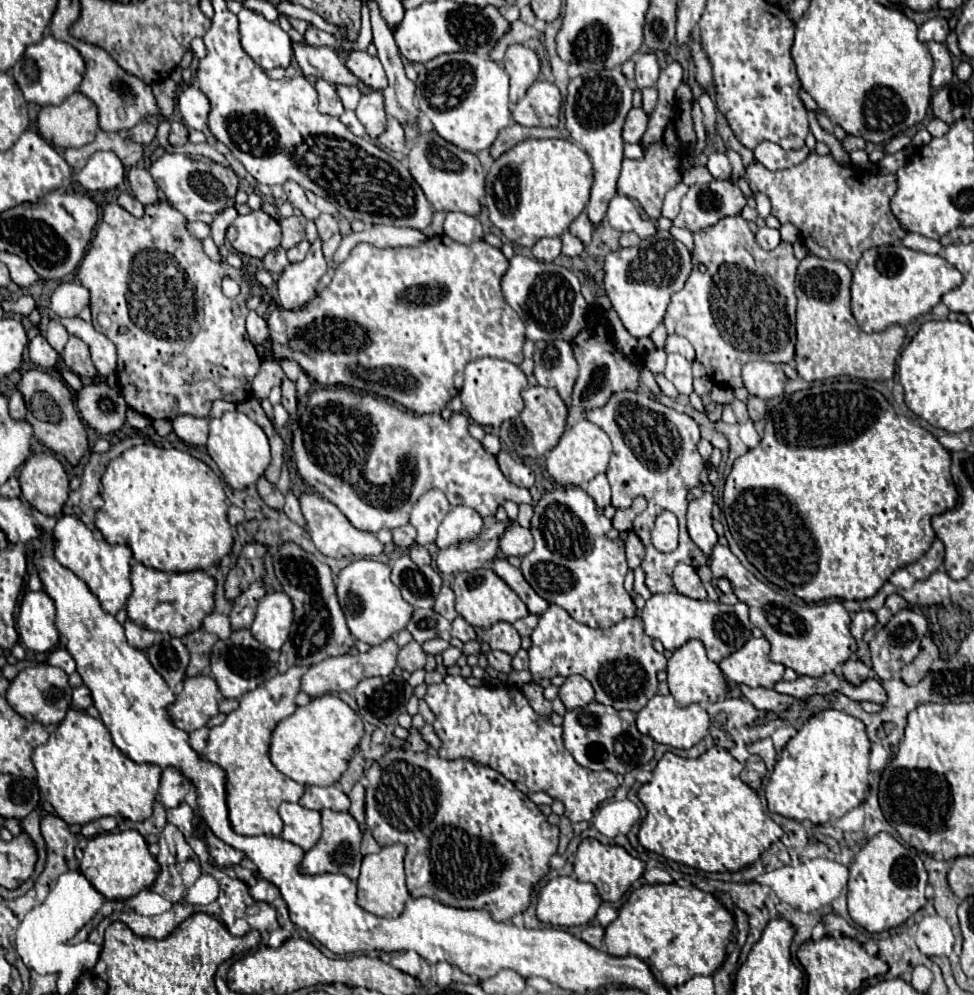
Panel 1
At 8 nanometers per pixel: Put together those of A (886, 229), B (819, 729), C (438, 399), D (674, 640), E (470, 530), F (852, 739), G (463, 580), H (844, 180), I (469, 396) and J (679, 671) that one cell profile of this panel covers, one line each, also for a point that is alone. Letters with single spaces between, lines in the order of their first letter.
A H
B F
C
D
E
G
I
J

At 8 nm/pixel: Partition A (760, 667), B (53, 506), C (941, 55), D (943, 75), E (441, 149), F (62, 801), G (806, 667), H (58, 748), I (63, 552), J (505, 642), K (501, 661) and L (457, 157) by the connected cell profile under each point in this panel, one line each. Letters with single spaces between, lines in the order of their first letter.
A
B
C D
E L
F H
G
I
J
K

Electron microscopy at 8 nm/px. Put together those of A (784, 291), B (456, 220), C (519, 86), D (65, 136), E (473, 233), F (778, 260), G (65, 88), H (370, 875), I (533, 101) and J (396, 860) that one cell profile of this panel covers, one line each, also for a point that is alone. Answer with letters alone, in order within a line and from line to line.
A F
B E
C
D
G
H J
I

